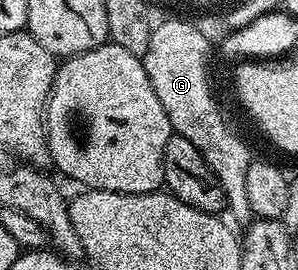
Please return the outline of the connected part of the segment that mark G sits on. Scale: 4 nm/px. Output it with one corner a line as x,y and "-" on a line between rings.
184,17
172,18
166,26
161,26
153,37
149,55
145,57
145,71
147,80
151,80
151,88
155,88
155,96
159,96
159,104
163,104
163,112
167,112
167,120
171,124
173,133
191,140
195,148
207,160
211,172
219,180
225,193
225,205
228,213
233,213
242,224
248,223
254,217
251,204
247,204
247,168
251,161
249,150
245,142
225,123
221,110
217,107
217,98
209,87
209,38
197,26
184,22

